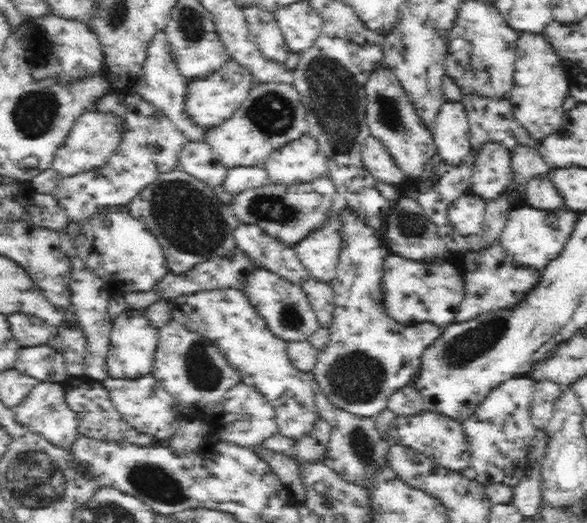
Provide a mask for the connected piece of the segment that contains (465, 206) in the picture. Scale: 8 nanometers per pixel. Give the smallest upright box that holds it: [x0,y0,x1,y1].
[447,194,487,238]

